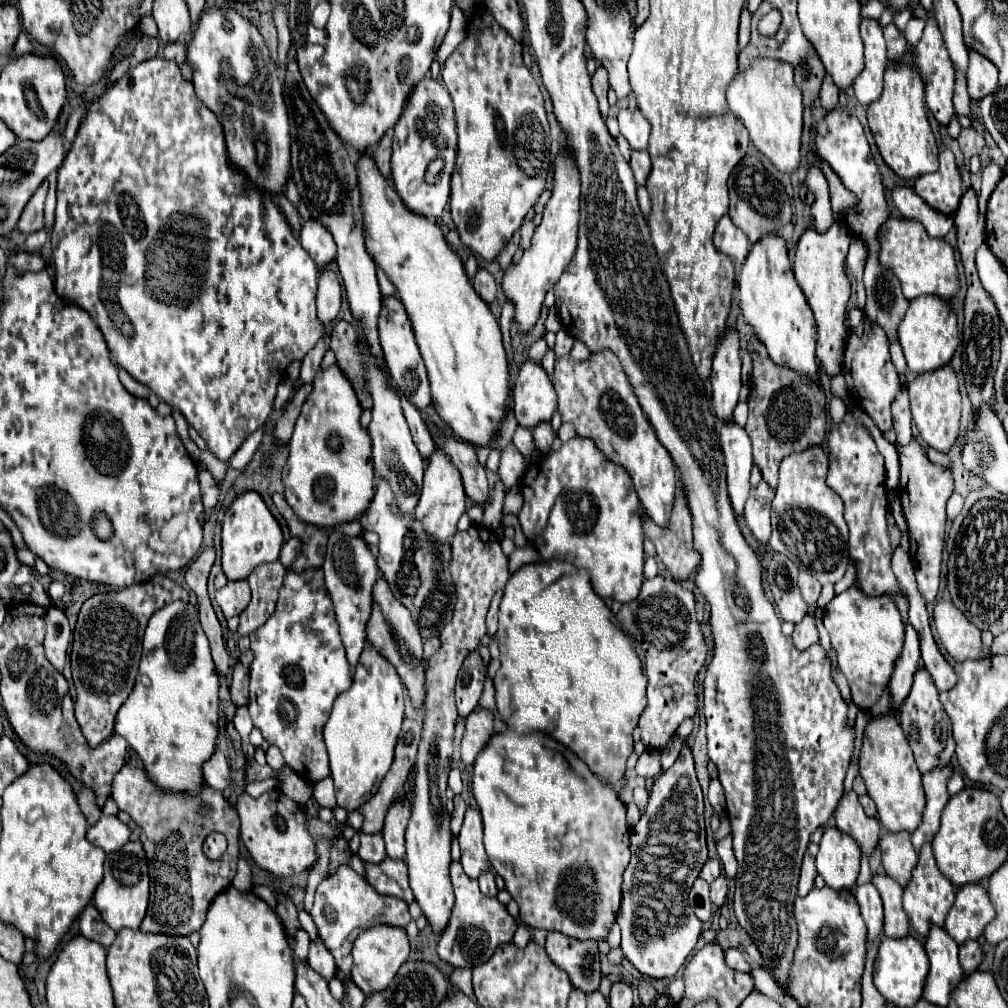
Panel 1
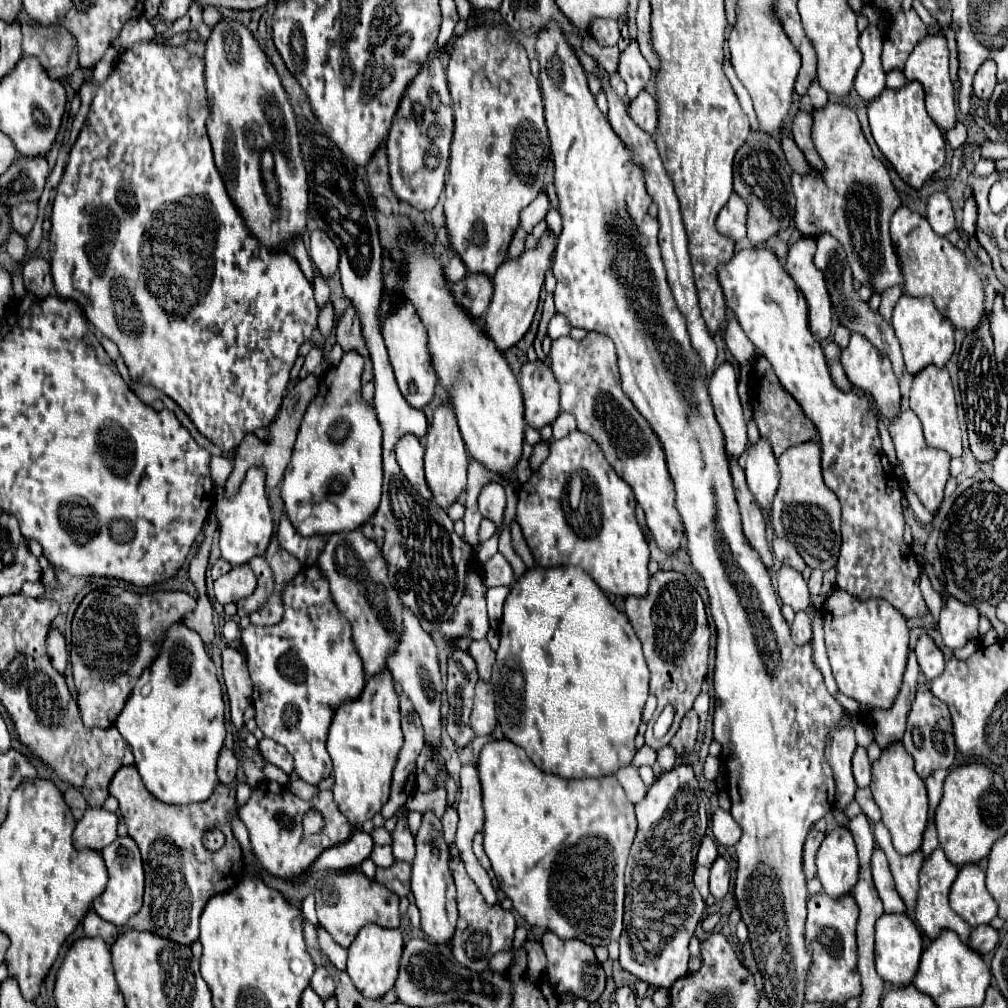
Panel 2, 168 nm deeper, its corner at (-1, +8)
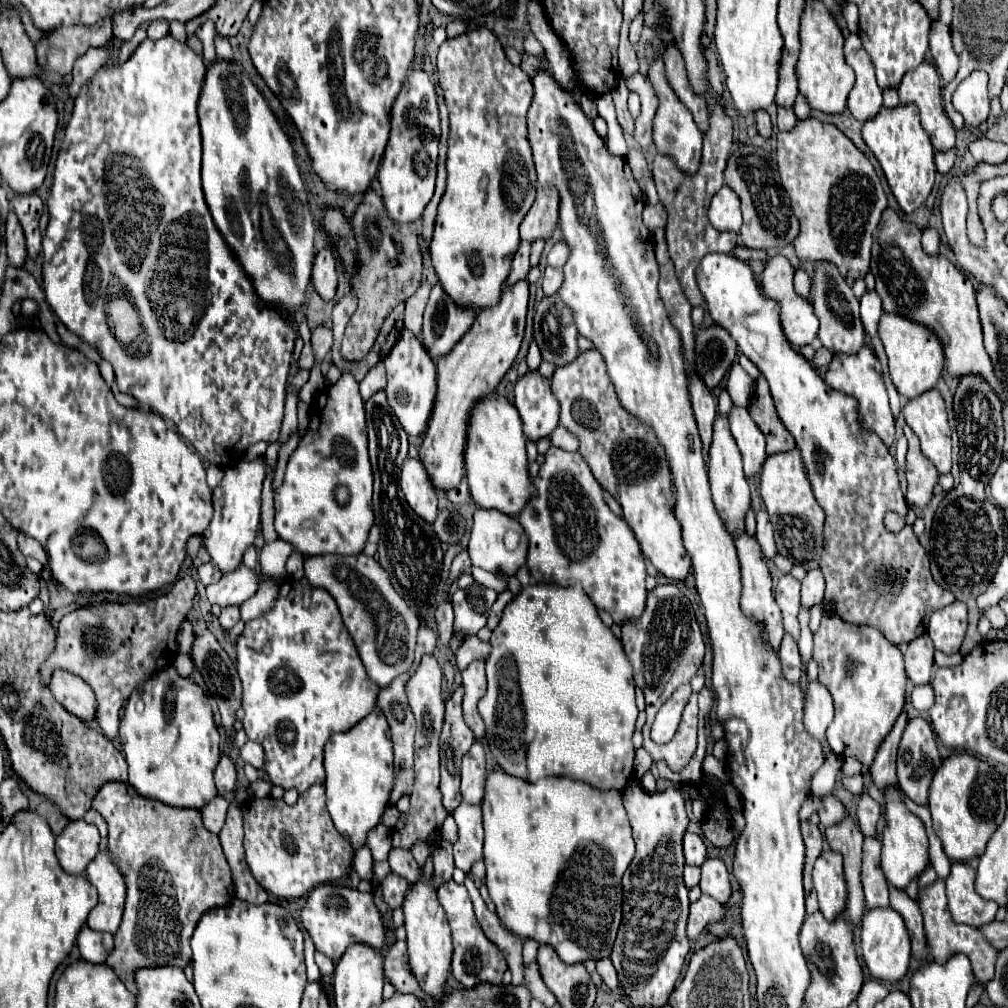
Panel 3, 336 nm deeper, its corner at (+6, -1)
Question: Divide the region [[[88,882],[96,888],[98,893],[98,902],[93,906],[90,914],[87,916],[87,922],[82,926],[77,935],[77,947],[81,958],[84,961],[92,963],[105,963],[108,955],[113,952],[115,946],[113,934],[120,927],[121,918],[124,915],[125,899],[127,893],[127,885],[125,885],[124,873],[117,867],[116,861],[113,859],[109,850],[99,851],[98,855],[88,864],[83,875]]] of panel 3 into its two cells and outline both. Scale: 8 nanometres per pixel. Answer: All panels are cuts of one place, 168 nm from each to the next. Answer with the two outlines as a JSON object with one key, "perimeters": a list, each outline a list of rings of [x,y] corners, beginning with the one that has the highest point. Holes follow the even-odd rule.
{"perimeters":[[[[109,850],[99,851],[83,875],[96,888],[98,902],[87,916],[85,925],[92,930],[114,934],[124,915],[127,885]]],[[[87,925],[82,926],[76,944],[81,958],[92,963],[105,963],[115,946],[113,934],[92,930]]]]}

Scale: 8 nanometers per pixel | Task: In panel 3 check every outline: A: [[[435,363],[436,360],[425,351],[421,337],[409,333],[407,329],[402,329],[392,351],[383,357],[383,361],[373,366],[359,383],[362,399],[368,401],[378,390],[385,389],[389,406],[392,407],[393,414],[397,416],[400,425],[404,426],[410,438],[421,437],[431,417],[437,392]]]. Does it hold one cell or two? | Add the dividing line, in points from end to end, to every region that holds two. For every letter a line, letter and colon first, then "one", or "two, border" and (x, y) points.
A: two, border (383, 361), (386, 375), (385, 389)

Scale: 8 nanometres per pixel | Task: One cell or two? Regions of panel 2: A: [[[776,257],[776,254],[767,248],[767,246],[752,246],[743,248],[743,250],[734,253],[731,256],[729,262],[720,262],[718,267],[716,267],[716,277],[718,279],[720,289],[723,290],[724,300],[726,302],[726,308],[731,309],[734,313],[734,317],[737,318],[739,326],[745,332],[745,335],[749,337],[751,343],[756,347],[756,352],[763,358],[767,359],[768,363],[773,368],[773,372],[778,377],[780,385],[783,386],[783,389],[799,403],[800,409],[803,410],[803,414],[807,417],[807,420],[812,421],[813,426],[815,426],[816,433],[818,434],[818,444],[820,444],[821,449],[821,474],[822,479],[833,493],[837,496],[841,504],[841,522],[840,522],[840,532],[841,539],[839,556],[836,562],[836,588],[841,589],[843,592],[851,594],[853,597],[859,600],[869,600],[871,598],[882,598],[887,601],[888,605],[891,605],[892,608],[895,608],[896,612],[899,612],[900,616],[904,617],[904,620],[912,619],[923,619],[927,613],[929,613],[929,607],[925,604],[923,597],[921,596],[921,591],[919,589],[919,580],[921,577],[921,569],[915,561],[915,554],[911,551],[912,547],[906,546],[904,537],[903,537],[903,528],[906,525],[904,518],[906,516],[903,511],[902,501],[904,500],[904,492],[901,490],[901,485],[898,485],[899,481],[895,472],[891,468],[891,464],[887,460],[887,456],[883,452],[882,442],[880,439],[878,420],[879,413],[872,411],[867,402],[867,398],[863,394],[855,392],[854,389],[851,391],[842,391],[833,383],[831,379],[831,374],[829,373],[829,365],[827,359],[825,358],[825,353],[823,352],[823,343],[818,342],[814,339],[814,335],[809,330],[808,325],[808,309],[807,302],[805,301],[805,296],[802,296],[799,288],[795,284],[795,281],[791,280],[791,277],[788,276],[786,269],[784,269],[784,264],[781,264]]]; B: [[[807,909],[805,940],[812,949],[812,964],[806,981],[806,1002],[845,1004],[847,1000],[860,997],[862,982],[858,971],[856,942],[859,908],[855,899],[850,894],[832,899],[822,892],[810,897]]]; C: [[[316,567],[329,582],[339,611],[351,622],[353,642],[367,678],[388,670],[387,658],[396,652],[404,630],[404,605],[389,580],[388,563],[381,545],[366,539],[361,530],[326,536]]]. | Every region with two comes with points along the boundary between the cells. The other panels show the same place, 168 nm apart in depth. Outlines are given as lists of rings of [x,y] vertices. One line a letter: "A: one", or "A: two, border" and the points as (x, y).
A: one
B: one
C: one

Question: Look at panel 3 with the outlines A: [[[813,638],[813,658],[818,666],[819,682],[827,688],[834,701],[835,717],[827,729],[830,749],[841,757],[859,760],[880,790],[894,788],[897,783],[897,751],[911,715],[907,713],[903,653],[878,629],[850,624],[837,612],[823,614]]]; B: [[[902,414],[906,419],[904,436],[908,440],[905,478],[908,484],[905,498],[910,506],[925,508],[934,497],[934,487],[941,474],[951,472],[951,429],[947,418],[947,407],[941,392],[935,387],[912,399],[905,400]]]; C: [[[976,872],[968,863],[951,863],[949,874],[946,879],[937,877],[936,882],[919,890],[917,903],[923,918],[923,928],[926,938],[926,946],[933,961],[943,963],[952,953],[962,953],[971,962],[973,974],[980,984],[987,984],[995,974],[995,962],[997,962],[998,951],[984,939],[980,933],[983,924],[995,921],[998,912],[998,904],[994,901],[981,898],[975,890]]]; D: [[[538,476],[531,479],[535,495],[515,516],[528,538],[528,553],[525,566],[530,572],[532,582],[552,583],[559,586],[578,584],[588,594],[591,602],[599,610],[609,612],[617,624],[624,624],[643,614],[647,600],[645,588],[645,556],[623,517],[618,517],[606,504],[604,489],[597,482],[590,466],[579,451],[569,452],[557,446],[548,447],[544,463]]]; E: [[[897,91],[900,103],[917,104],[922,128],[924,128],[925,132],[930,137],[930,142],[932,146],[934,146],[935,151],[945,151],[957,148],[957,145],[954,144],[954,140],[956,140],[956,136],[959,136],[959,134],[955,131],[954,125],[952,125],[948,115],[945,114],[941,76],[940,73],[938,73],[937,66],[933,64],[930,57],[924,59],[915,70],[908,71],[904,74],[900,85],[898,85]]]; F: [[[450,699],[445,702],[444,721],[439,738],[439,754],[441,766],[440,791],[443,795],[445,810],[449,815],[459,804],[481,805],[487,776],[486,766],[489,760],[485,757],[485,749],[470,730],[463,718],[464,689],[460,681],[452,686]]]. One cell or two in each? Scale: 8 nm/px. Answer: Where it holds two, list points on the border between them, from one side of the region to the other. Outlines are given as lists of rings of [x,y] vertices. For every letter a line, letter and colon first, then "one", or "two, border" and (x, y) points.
A: two, border (906, 706), (898, 714), (892, 727), (881, 740), (868, 768)
B: two, border (907, 424), (918, 439), (921, 451), (939, 474)
C: two, border (945, 879), (945, 898), (951, 919), (955, 923), (964, 923), (979, 929)
D: one
E: one
F: two, border (477, 741), (469, 747), (460, 763), (460, 798), (462, 802)

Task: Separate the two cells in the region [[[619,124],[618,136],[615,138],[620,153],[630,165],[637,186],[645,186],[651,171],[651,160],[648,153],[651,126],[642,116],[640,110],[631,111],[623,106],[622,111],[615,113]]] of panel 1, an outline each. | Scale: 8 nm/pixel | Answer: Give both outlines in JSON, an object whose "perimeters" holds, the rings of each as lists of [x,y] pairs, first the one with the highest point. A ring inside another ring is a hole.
{"perimeters":[[[[623,106],[622,111],[615,113],[619,124],[619,132],[633,149],[647,150],[651,126],[642,116],[640,110],[631,111]]],[[[618,134],[615,140],[622,157],[628,162],[633,171],[637,186],[645,186],[646,179],[651,171],[651,160],[648,150],[633,149],[622,134]]]]}

